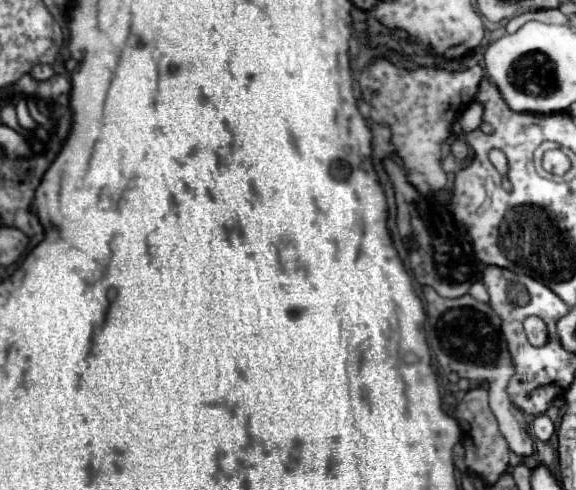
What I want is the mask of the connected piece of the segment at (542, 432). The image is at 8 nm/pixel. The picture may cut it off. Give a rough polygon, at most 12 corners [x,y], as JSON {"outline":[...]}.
{"outline":[[547,414],[531,422],[531,434],[549,440],[555,426]]}

